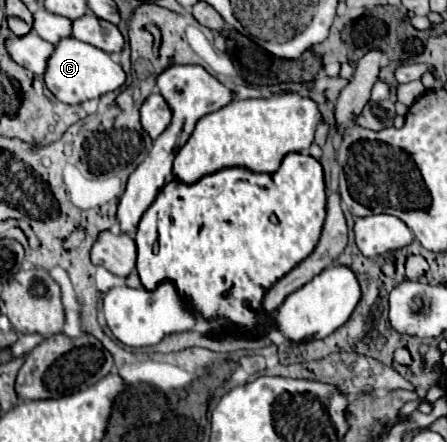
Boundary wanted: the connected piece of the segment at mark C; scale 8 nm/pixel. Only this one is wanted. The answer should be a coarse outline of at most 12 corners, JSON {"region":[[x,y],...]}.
{"region":[[68,36],[46,62],[46,88],[74,106],[118,90],[120,64]]}

